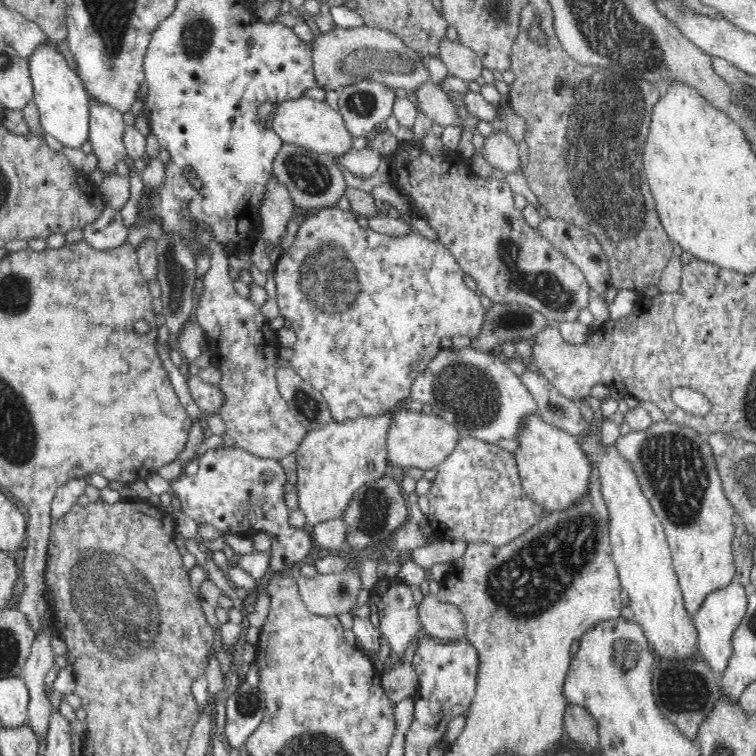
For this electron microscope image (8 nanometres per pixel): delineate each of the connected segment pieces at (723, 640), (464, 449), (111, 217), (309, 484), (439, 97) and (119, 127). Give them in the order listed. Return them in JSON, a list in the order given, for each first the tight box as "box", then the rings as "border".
[{"box":[692,582,749,676],"border":[[[740,582],[727,583],[725,587],[716,588],[702,601],[702,606],[695,612],[692,620],[698,631],[698,650],[703,660],[707,662],[714,673],[721,676],[728,666],[732,654],[731,638],[734,629],[742,624],[748,608],[747,593],[749,587],[743,587]]]},{"box":[427,436,544,546],"border":[[[460,436],[458,446],[438,467],[437,478],[427,493],[430,501],[428,526],[438,539],[488,542],[506,546],[544,516],[544,509],[524,493],[515,458],[497,443]]]},{"box":[82,206,128,250],"border":[[[106,206],[97,219],[93,223],[88,223],[82,232],[83,240],[92,248],[102,250],[126,243],[128,228],[122,223],[120,209]]]},{"box":[296,414,393,526],"border":[[[393,414],[382,417],[358,417],[350,421],[333,421],[310,430],[296,450],[298,468],[298,505],[306,515],[308,526],[342,518],[352,496],[362,486],[377,482],[389,473],[386,439]]]},{"box":[415,82,463,129],"border":[[[428,82],[415,90],[417,96],[417,108],[422,110],[432,122],[440,125],[442,129],[447,127],[463,128],[462,120],[458,116],[458,108],[450,100],[450,96],[440,85]]]},{"box":[89,102,128,176],"border":[[[89,102],[90,136],[94,156],[98,159],[97,169],[103,176],[116,174],[116,166],[128,156],[123,142],[126,124],[122,113],[111,106]]]}]

